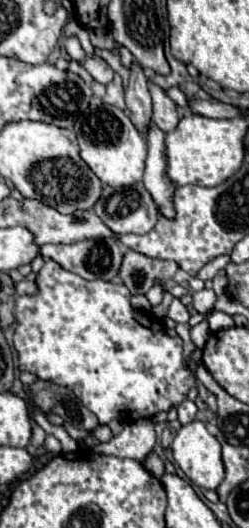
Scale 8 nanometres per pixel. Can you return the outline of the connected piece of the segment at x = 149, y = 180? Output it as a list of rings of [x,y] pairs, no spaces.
[[[151,122],[147,132],[145,132],[145,140],[147,140],[147,146],[149,146],[149,156],[147,156],[143,184],[145,184],[145,188],[149,188],[149,194],[153,196],[153,200],[157,200],[157,206],[163,212],[163,216],[173,220],[175,218],[175,206],[173,206],[175,184],[167,176],[165,132],[159,130]]]

